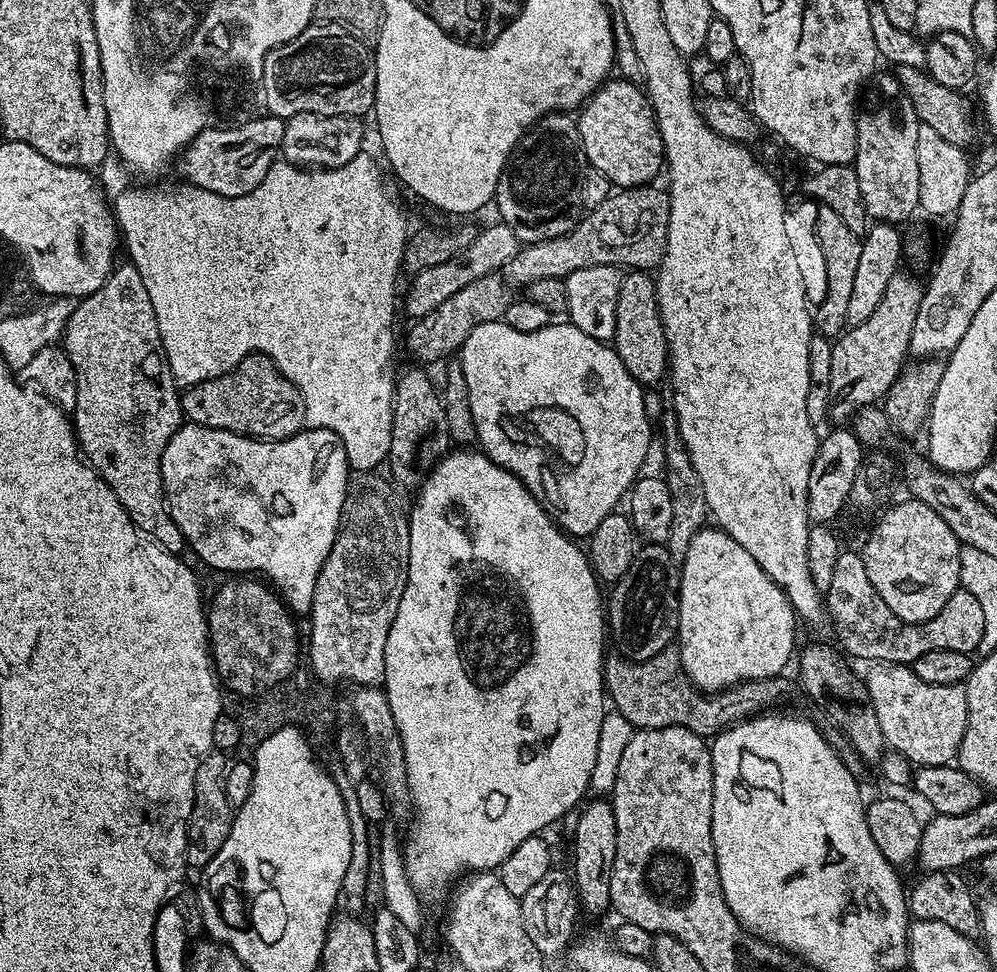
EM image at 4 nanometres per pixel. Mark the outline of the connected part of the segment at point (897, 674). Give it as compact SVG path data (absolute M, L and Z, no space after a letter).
M873 663L866 675L868 697L874 706L874 714L878 714L878 726L882 726L884 743L893 752L900 752L908 763L921 768L930 766L951 765L957 759L962 746L962 734L966 734L966 690L964 684L950 686L934 686L930 682L922 682L918 674L907 664Z

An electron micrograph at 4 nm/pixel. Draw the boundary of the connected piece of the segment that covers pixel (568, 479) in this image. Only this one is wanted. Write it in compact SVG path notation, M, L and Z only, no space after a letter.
M503 320L479 324L474 326L474 330L470 330L470 338L466 338L466 342L459 348L458 355L467 389L470 390L470 411L477 430L477 441L484 455L490 457L494 463L505 468L510 474L517 476L530 490L532 497L548 511L549 516L569 537L588 538L594 530L598 530L598 522L602 522L602 518L617 511L619 504L616 503L619 500L621 503L625 499L626 493L641 475L640 467L647 462L648 451L652 448L654 424L648 418L643 406L645 389L630 374L630 370L622 366L622 358L618 358L615 347L590 338L590 334L582 334L582 330L578 330L571 322L563 323L549 322L542 330L533 332L514 330L514 326L504 323Z

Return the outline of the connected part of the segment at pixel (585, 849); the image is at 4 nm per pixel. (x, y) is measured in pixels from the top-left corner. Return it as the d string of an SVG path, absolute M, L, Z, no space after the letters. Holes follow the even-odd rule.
M592 798L579 809L576 830L572 834L572 868L570 875L576 885L578 904L592 916L600 916L609 911L610 870L614 870L614 850L618 850L618 838L614 826L614 810L604 798ZM585 807L585 808L584 808ZM584 808L584 809L583 809Z

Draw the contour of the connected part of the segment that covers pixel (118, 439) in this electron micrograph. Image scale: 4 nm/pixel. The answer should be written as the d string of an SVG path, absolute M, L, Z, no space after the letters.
M117 263L106 282L102 282L94 294L83 297L77 303L74 314L70 314L68 324L64 327L62 347L78 378L74 431L84 459L107 482L110 490L114 490L118 502L122 502L136 527L145 536L167 552L183 553L186 541L182 530L178 530L174 518L168 513L160 469L166 442L174 438L186 420L184 407L180 404L182 392L168 365L162 334L158 330L158 318L154 314L154 302L150 302L150 294L142 283L142 274L138 274L132 263Z

